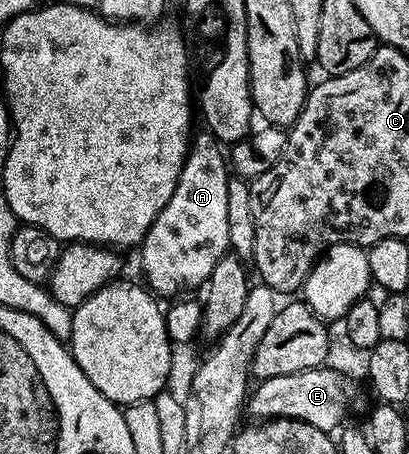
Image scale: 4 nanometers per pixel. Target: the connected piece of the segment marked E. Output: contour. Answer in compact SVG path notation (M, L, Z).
M328 367L302 370L298 374L278 374L274 378L259 381L251 389L246 401L247 415L252 415L252 418L260 422L275 419L301 420L323 432L335 433L345 423L344 415L356 400L356 384L350 377Z

